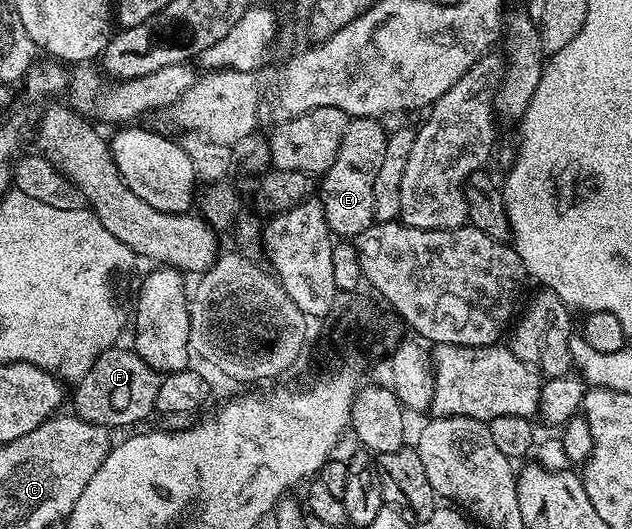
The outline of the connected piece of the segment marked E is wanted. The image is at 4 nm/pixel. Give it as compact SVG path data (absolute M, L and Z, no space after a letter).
M351 117L346 123L346 131L340 140L334 163L320 178L320 201L326 223L335 235L346 240L357 239L360 232L373 226L376 221L372 184L376 178L376 168L380 168L380 160L386 151L388 137L387 127L382 127L380 123L377 117Z

